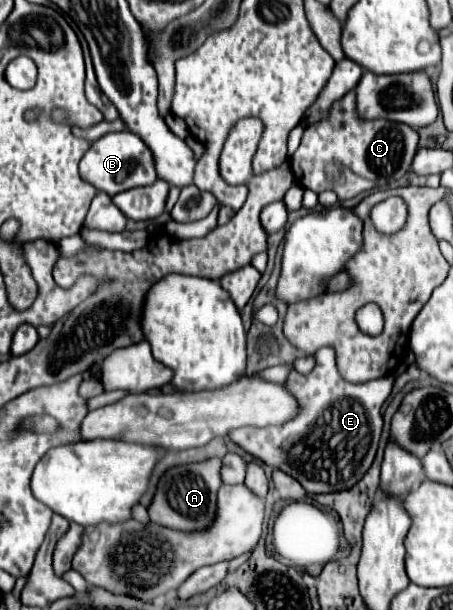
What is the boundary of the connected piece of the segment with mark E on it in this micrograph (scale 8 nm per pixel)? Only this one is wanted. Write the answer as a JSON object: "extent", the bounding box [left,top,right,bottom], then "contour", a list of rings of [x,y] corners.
{"extent":[229,347,395,495],"contour":[[[333,347],[315,353],[317,367],[309,375],[293,371],[285,385],[301,403],[301,415],[281,427],[241,427],[229,437],[263,463],[297,479],[311,495],[337,493],[355,487],[369,471],[383,427],[381,405],[391,395],[395,377],[349,383],[337,371]]]}

